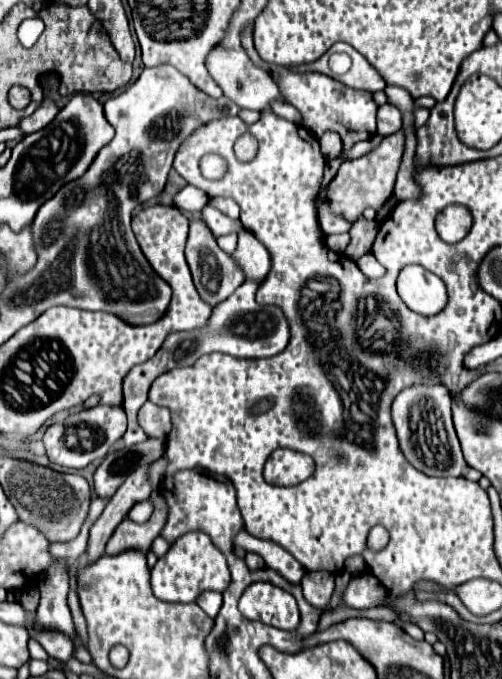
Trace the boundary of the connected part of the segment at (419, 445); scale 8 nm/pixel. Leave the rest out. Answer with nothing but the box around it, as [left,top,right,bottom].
[391,384,481,482]

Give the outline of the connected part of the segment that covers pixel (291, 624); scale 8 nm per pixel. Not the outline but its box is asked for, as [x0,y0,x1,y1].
[238,582,301,630]

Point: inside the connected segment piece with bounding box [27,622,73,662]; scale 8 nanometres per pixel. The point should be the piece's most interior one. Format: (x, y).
(58, 646)

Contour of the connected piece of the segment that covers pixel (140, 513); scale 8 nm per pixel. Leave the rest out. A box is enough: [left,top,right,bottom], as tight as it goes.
[129,500,153,522]

